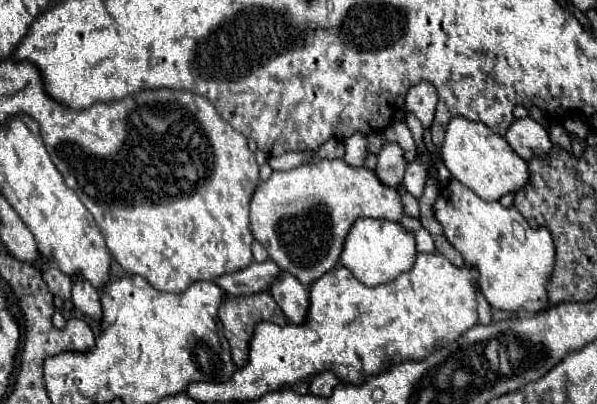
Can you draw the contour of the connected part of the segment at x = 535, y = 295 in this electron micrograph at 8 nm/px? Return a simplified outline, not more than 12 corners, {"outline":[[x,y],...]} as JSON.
{"outline":[[461,183],[433,207],[491,307],[537,313],[555,247]]}

